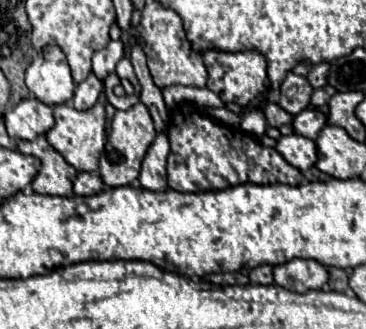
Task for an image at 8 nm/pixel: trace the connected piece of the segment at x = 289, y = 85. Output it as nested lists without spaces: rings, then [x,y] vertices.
[[[288,73],[286,79],[282,81],[280,87],[280,101],[278,105],[288,111],[290,115],[296,115],[300,111],[304,111],[310,105],[310,95],[312,95],[312,87],[308,83],[306,77]]]

